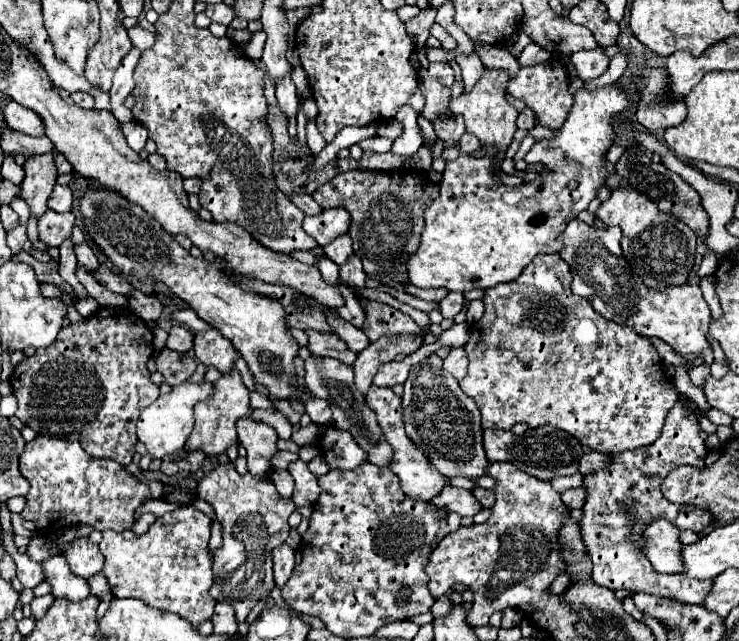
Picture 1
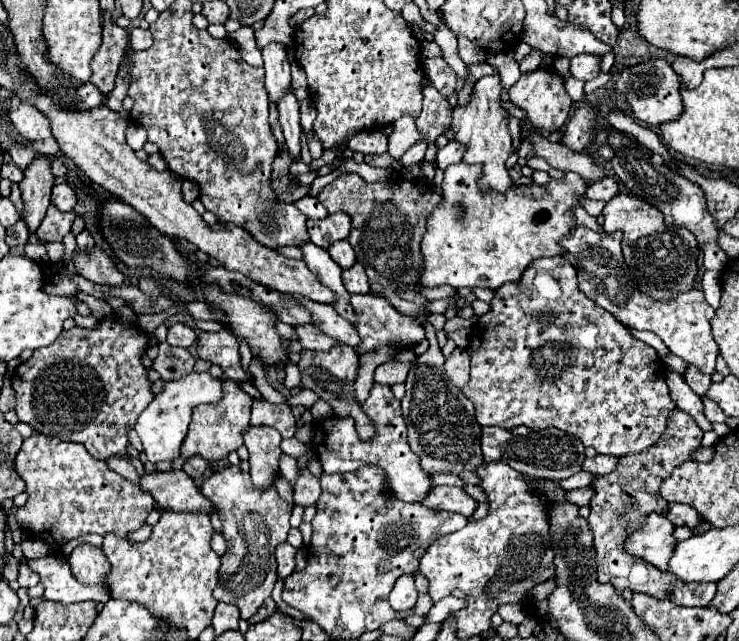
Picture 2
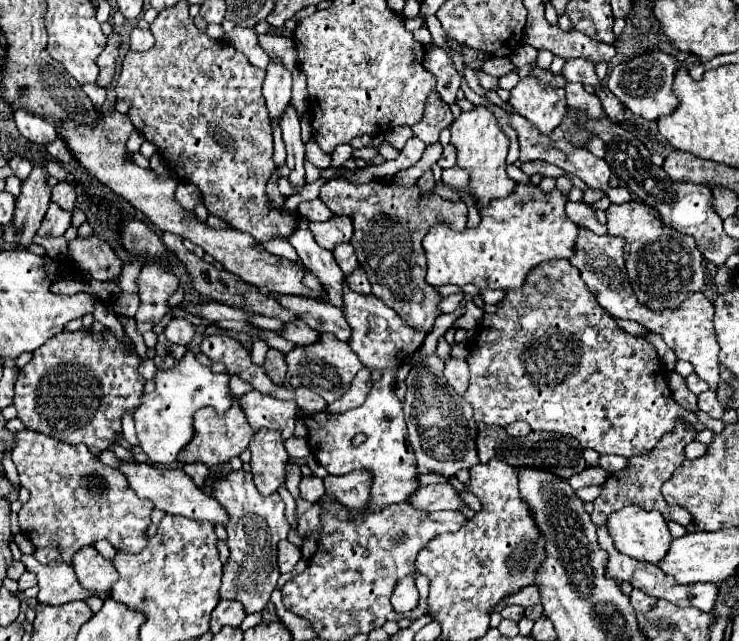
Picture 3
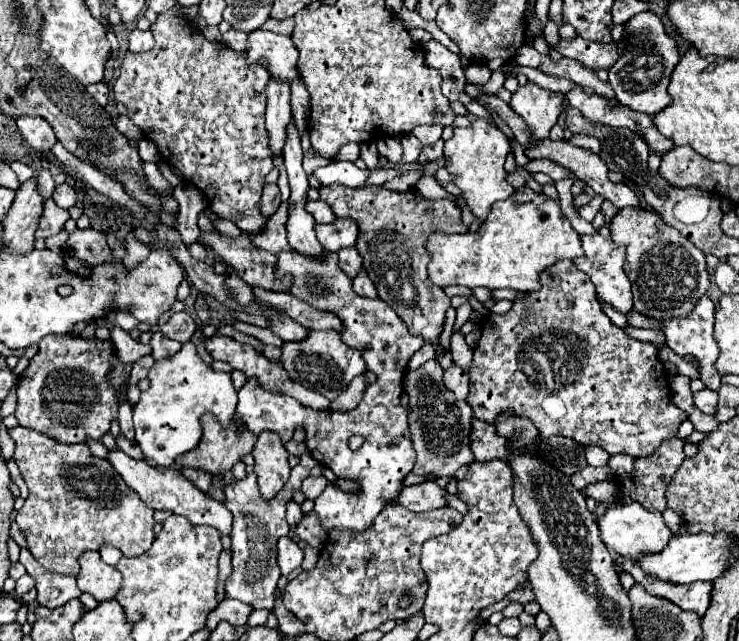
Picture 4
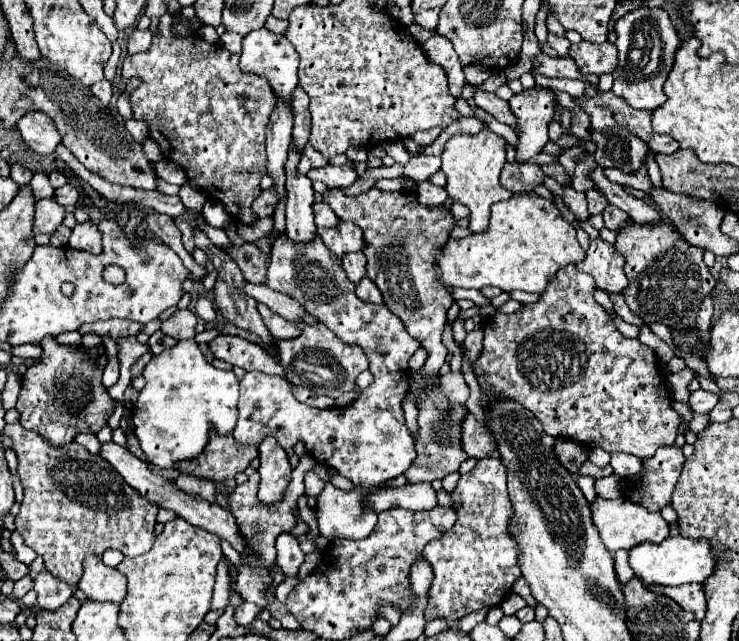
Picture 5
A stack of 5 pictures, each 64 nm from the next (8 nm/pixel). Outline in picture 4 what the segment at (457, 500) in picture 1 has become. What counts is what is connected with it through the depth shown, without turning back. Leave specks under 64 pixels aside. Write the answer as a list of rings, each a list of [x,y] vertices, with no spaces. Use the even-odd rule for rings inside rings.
[[[426,480],[416,486],[404,486],[400,494],[392,500],[392,504],[400,504],[412,512],[426,512],[446,506],[444,494],[446,494],[444,488],[438,488],[436,482],[432,480]]]

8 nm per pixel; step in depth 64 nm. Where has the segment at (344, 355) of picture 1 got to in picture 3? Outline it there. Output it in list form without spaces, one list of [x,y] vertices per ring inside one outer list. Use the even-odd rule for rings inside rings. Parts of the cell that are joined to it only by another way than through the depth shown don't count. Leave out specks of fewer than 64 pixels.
[[[292,320],[292,322],[286,322],[284,328],[282,328],[282,336],[298,346],[306,346],[306,344],[312,344],[316,342],[318,338],[318,332],[308,328],[302,320]]]

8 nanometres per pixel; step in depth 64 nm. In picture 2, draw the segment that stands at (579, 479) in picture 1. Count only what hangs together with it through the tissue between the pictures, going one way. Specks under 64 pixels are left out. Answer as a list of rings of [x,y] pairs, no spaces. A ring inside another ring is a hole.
[[[578,472],[576,476],[570,476],[568,480],[560,480],[558,484],[562,486],[562,488],[566,488],[566,490],[574,490],[574,488],[586,488],[586,486],[590,486],[592,484],[592,480],[596,480],[596,476],[592,476],[590,472]]]

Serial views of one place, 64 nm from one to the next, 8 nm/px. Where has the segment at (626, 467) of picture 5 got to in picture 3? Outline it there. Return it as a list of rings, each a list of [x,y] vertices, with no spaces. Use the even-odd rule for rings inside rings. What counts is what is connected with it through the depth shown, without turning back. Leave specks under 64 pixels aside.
[[[600,456],[600,466],[606,468],[610,474],[620,472],[628,466],[628,458],[624,456]]]

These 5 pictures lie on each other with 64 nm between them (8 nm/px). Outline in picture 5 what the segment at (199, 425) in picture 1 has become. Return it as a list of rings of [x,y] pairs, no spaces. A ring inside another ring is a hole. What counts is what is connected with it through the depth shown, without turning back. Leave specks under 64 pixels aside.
[[[212,432],[204,456],[180,462],[176,470],[180,474],[206,478],[212,482],[224,482],[244,472],[250,466],[250,460],[256,456],[258,456],[256,446],[240,446],[232,438],[232,434],[218,436],[216,432]]]

